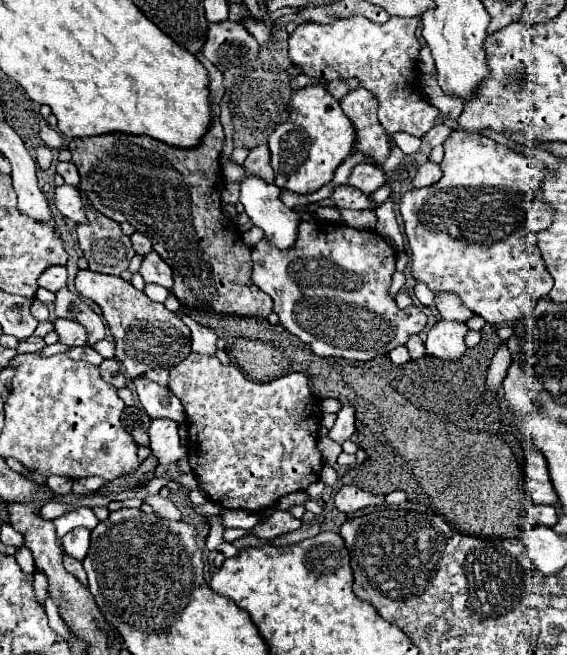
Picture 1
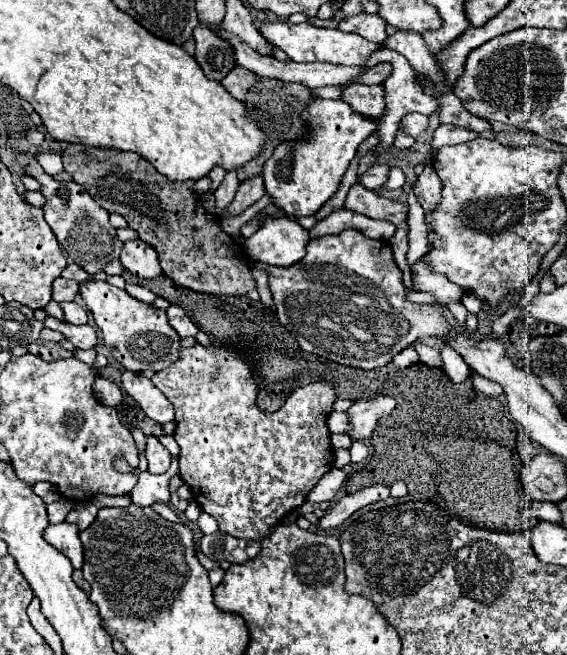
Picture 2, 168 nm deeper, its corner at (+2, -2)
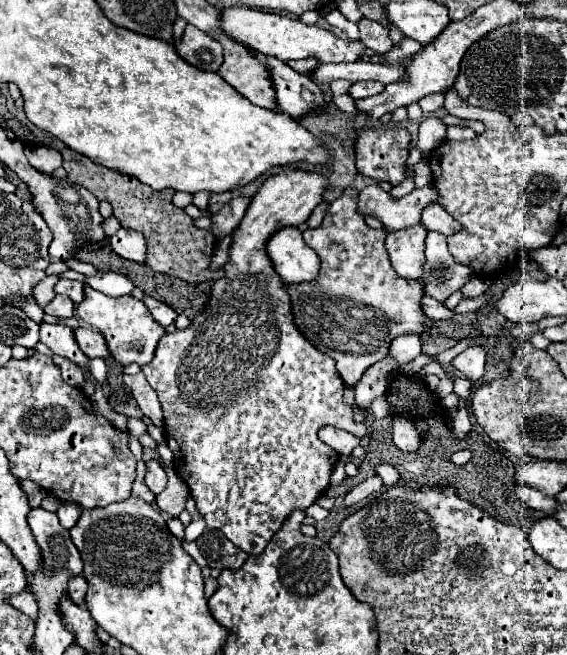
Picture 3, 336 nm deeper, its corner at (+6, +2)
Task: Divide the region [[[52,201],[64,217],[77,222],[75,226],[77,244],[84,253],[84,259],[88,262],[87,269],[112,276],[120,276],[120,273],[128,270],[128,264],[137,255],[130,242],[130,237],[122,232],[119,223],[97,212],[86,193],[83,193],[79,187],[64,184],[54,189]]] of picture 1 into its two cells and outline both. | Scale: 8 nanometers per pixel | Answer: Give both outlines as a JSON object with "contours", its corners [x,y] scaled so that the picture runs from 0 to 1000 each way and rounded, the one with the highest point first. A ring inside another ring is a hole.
{"contours":[[[[106,282],[95,289],[95,313],[113,331],[132,339],[150,339],[150,318],[139,285],[129,282]]],[[[143,289],[141,296],[150,318],[152,337],[145,340],[136,339],[132,353],[138,377],[145,382],[148,395],[155,400],[153,411],[187,420],[212,421],[212,417],[226,412],[226,403],[242,389],[229,369],[229,362],[215,354],[210,340],[171,324],[171,319],[160,313],[160,307],[157,307],[152,295],[146,295]]]]}

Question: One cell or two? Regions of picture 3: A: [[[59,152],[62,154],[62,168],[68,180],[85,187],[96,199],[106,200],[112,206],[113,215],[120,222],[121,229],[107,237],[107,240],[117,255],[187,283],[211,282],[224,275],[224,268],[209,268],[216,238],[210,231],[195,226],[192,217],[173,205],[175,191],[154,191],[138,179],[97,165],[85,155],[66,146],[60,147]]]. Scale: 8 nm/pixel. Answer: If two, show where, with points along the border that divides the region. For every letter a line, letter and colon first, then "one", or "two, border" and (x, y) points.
A: two, border (121, 228), (136, 230), (143, 236), (145, 243), (144, 263)

